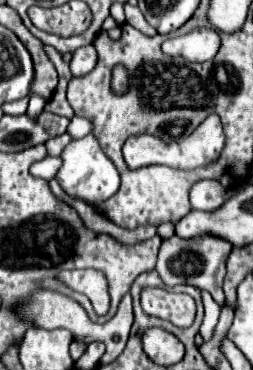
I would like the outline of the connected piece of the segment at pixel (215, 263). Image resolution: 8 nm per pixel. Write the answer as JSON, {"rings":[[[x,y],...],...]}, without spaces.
{"rings":[[[202,234],[190,240],[184,238],[168,238],[160,246],[158,254],[158,264],[156,270],[160,278],[164,280],[166,286],[176,286],[176,284],[192,284],[196,288],[204,288],[212,294],[212,298],[224,306],[224,292],[222,292],[222,280],[226,274],[226,260],[232,250],[232,244],[226,242],[224,238],[212,236],[212,234]]]}

